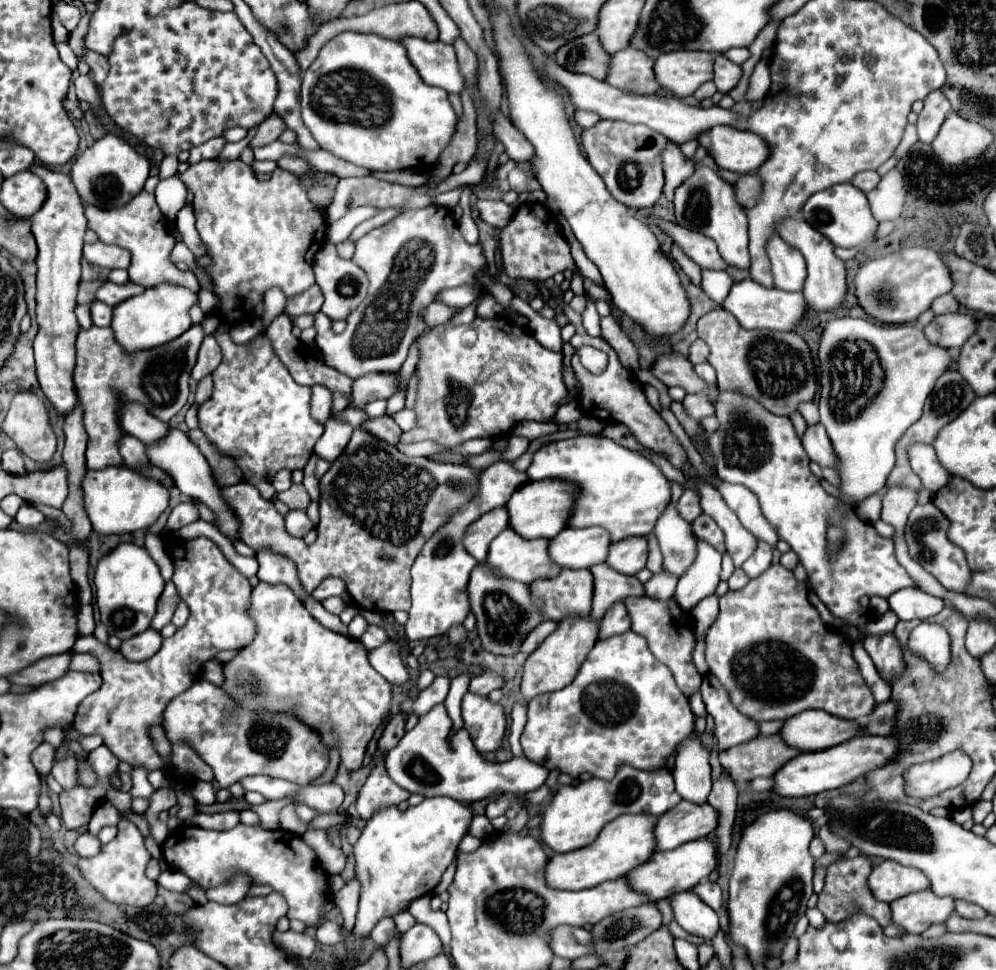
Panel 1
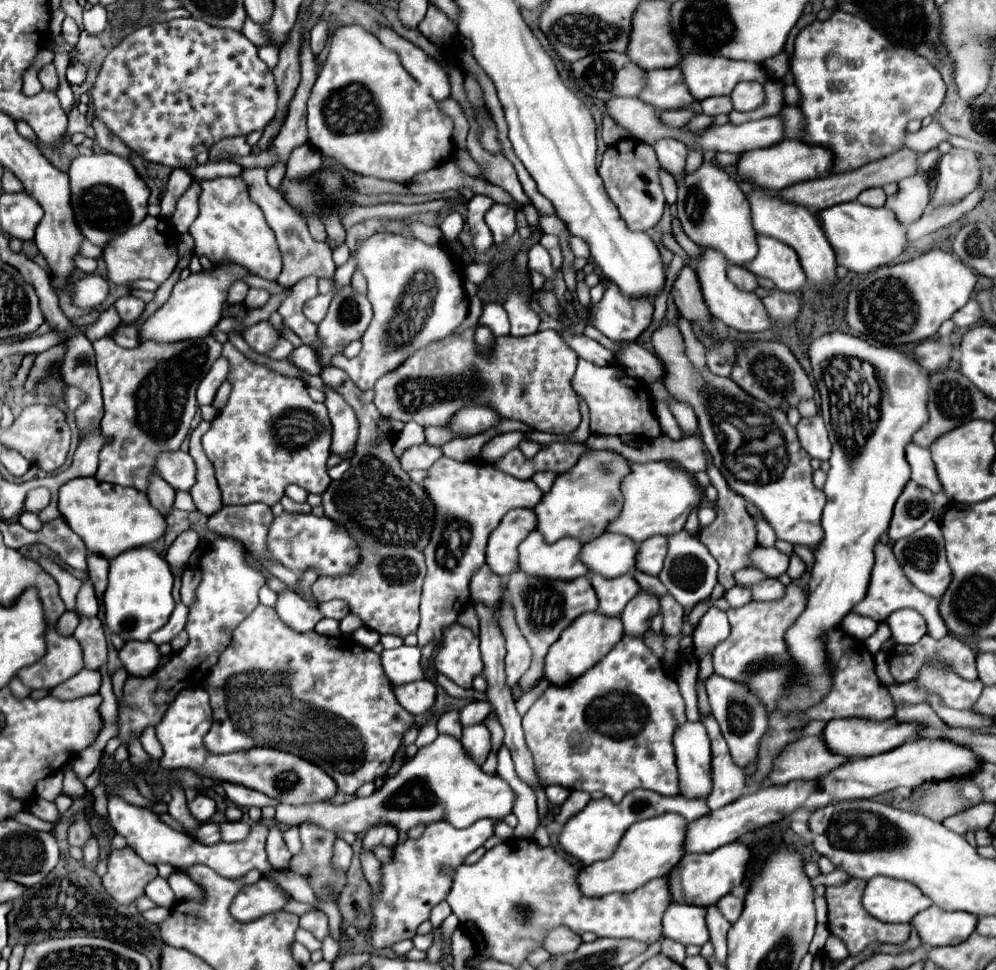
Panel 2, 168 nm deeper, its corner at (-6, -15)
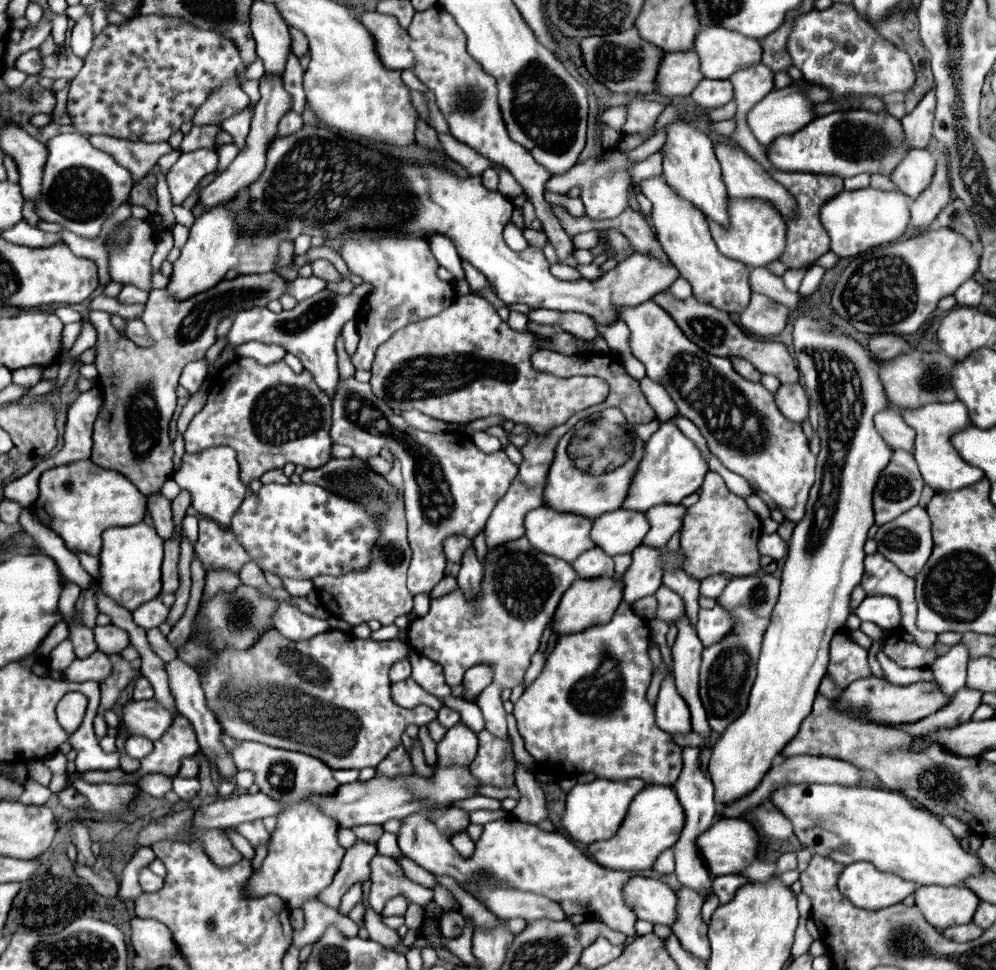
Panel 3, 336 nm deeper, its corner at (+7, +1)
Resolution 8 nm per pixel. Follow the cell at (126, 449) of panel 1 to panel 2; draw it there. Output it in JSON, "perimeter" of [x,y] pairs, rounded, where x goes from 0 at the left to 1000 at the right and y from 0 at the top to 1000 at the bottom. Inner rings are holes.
{"perimeter":[[[151,489],[149,491],[149,515],[155,520],[155,524],[159,524],[163,530],[167,530],[175,518],[175,503],[165,497],[159,489]]]}

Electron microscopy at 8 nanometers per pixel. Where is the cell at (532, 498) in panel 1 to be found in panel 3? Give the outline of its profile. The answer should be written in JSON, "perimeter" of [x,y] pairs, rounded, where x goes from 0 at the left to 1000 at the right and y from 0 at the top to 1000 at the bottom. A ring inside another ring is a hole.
{"perimeter":[[[569,445],[559,464],[557,464],[557,474],[553,478],[553,487],[549,491],[549,503],[547,503],[547,515],[549,515],[549,522],[561,526],[561,528],[577,528],[577,530],[585,530],[589,534],[601,534],[603,530],[607,528],[613,528],[613,526],[619,526],[626,515],[630,513],[632,509],[632,503],[634,503],[634,497],[636,497],[636,491],[642,482],[642,476],[646,474],[646,466],[648,466],[648,456],[640,452],[640,462],[636,466],[636,470],[630,474],[630,478],[626,478],[623,482],[615,485],[615,487],[609,487],[609,489],[603,489],[603,491],[593,491],[593,489],[585,489],[583,485],[577,482],[577,478],[573,476],[573,472],[569,470],[569,458],[571,458],[571,452],[573,452],[573,445]]]}

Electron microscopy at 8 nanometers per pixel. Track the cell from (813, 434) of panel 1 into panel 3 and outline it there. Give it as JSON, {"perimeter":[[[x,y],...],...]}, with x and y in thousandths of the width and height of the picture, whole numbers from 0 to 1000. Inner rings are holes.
{"perimeter":[[[802,394],[784,396],[778,404],[778,416],[788,431],[798,433],[798,435],[806,435],[812,427],[810,406]]]}

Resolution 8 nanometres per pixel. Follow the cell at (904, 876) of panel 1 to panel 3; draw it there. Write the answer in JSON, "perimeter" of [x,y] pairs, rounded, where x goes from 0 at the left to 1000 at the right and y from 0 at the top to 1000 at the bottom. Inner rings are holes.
{"perimeter":[[[874,889],[848,893],[840,913],[854,932],[868,938],[885,938],[903,932],[921,918],[919,909],[907,907],[895,899],[883,899]]]}

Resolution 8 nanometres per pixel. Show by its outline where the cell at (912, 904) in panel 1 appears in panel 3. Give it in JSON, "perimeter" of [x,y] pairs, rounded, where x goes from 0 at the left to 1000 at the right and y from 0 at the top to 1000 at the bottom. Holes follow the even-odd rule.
{"perimeter":[[[923,913],[919,920],[919,932],[941,959],[973,953],[983,930],[971,913]]]}

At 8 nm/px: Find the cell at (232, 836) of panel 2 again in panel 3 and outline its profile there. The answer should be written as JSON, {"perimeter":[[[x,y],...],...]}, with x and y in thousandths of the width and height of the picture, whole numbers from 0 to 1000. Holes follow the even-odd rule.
{"perimeter":[[[262,845],[248,847],[248,849],[240,849],[240,852],[238,852],[238,858],[240,858],[242,862],[246,862],[246,864],[252,868],[254,874],[270,868],[270,858],[266,856],[266,852],[264,852]]]}

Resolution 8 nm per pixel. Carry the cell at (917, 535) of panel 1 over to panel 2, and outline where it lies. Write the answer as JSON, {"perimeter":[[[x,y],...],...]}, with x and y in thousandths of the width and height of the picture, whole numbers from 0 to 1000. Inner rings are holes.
{"perimeter":[[[934,536],[928,544],[920,546],[916,553],[898,559],[896,567],[898,567],[898,573],[902,575],[908,592],[916,598],[916,602],[920,606],[924,606],[926,610],[930,610],[932,614],[936,614],[940,619],[944,619],[948,614],[948,610],[952,608],[952,604],[956,600],[956,588],[950,579],[948,553],[946,553],[946,546],[940,536]]]}

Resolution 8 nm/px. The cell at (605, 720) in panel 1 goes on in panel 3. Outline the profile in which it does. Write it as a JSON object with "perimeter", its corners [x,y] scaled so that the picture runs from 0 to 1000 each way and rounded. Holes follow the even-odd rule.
{"perimeter":[[[623,621],[613,641],[591,645],[579,654],[561,656],[543,697],[525,713],[515,732],[515,738],[519,740],[519,753],[527,765],[527,773],[537,781],[539,790],[573,800],[597,796],[607,804],[644,802],[650,808],[678,808],[686,792],[684,771],[658,746],[658,734],[648,720],[656,691],[650,672],[652,645],[648,643],[650,641],[646,641],[646,637],[642,637],[632,623]]]}

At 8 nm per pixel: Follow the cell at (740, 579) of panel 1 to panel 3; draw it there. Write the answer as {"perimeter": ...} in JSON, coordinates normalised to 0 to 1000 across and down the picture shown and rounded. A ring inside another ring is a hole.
{"perimeter":[[[712,594],[712,596],[708,596],[708,598],[704,600],[702,612],[708,614],[708,616],[720,616],[720,614],[726,610],[726,606],[728,606],[730,600],[732,600],[732,598],[730,598],[728,594]]]}

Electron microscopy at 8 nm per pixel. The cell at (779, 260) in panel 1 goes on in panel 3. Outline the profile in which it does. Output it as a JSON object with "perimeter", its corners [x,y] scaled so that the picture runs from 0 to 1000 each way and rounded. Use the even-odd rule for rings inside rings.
{"perimeter":[[[732,204],[732,233],[724,233],[716,227],[712,229],[714,243],[722,256],[732,266],[744,268],[746,272],[758,276],[758,274],[770,274],[786,262],[788,256],[788,227],[780,219],[780,214],[766,206],[766,204]]]}

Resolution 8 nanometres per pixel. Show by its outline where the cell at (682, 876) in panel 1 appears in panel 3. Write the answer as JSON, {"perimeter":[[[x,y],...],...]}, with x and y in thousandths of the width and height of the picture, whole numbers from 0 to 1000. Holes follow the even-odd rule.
{"perimeter":[[[724,841],[708,860],[702,862],[700,866],[702,878],[712,895],[714,903],[724,903],[724,901],[742,901],[746,899],[762,880],[762,860],[746,843],[728,843]]]}

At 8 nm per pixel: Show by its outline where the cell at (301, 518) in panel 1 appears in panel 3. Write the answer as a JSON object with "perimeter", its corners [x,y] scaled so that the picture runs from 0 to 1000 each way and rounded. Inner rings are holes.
{"perimeter":[[[264,499],[258,509],[248,511],[232,534],[232,548],[240,561],[266,590],[280,596],[312,598],[320,592],[344,594],[348,590],[366,588],[374,575],[374,563],[381,557],[381,536],[366,526],[364,520],[338,511],[316,499]]]}

